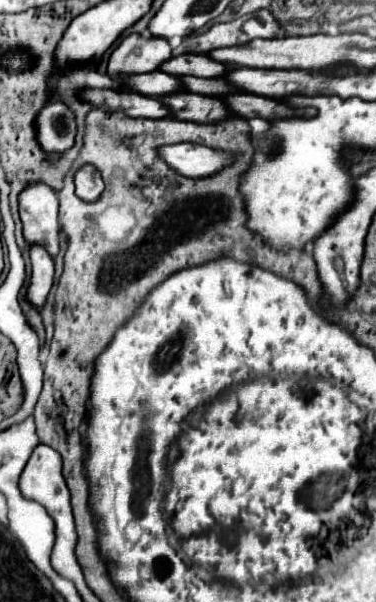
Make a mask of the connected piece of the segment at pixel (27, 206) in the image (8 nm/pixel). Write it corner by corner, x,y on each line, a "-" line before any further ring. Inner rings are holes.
42,182
30,184
20,194
20,218
28,246
42,246
52,260
60,252
60,224
56,220
56,192

